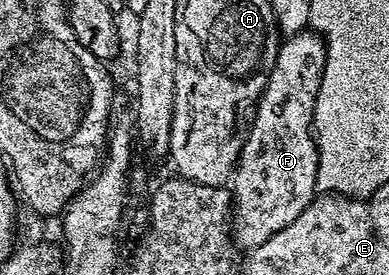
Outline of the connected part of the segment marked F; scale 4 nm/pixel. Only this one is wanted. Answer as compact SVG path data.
M313 30L279 43L272 74L258 97L232 177L232 237L239 249L260 246L314 201L318 147L314 141L316 94L326 65L326 41Z

